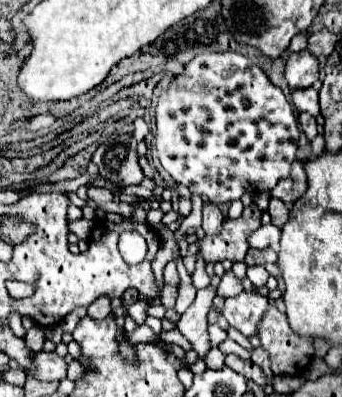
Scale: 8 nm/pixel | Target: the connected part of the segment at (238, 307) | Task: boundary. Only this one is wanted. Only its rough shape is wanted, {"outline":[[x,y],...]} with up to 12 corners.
{"outline":[[258,292],[226,298],[216,312],[246,338],[258,334],[268,298]]}

